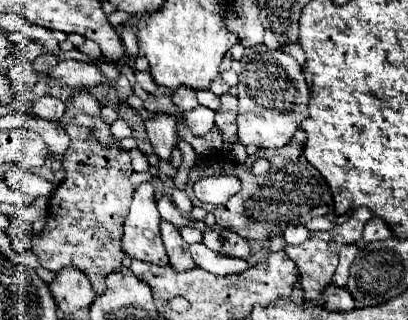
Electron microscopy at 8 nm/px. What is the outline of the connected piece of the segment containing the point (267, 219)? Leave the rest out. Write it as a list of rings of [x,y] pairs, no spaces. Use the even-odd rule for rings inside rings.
[[[299,130],[291,142],[279,150],[263,150],[261,156],[265,156],[271,164],[269,172],[255,176],[251,172],[251,162],[257,156],[249,156],[245,164],[229,162],[229,160],[213,160],[205,168],[195,168],[189,172],[189,184],[187,184],[187,196],[195,207],[202,207],[207,212],[215,214],[216,224],[221,228],[229,230],[243,236],[245,240],[267,240],[271,236],[281,236],[287,224],[305,224],[307,220],[315,216],[325,216],[333,212],[333,198],[327,188],[327,182],[323,176],[305,160],[303,156],[303,146],[305,146],[305,132]],[[203,176],[237,176],[241,180],[241,190],[231,196],[229,202],[221,206],[211,206],[211,204],[201,204],[193,196],[193,184],[203,178]]]

